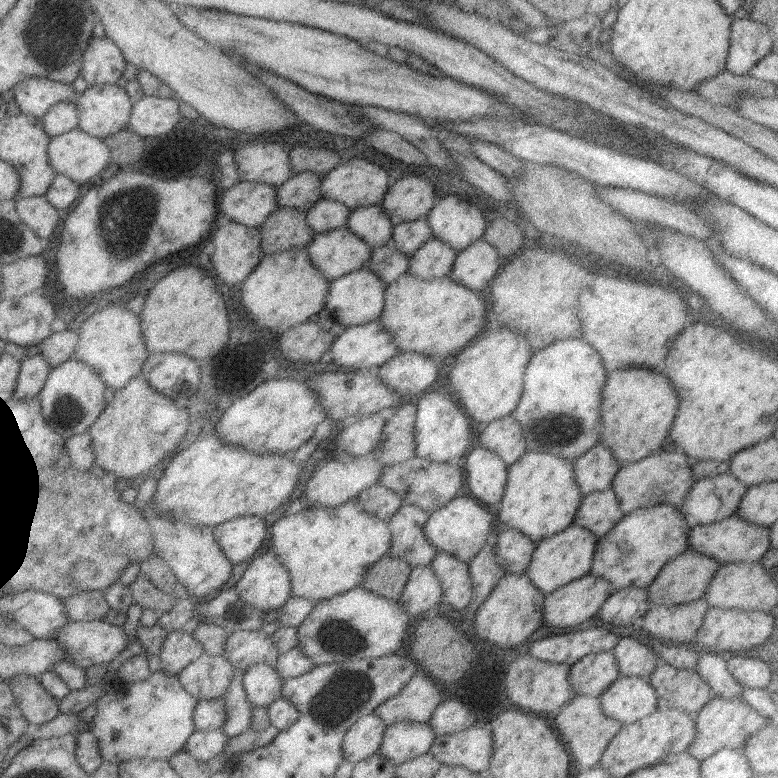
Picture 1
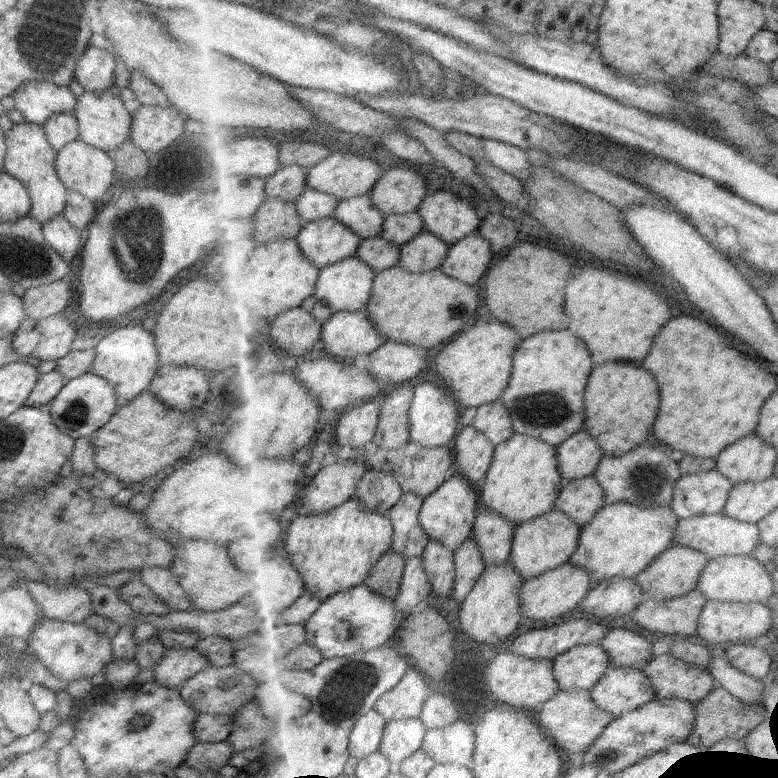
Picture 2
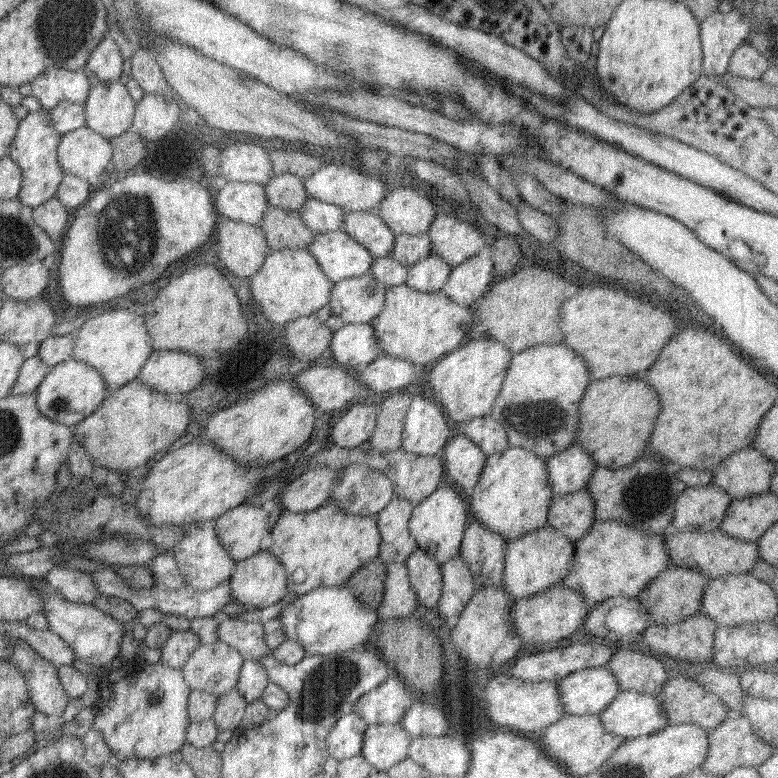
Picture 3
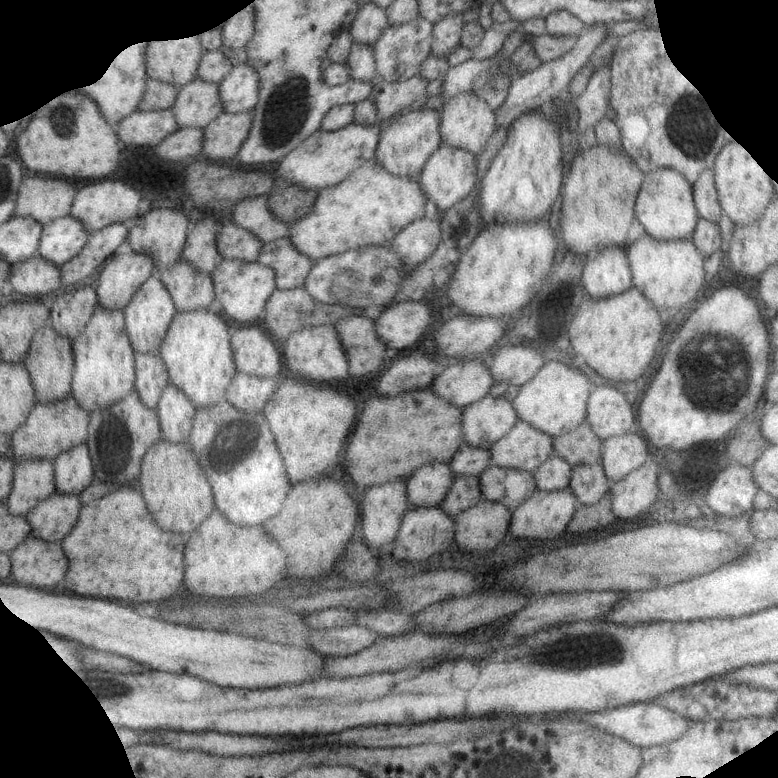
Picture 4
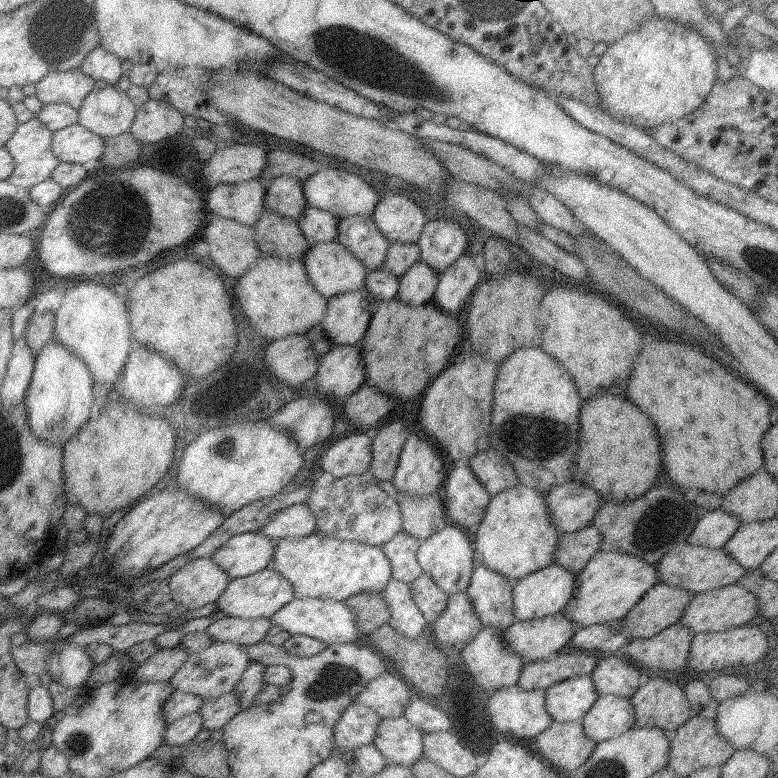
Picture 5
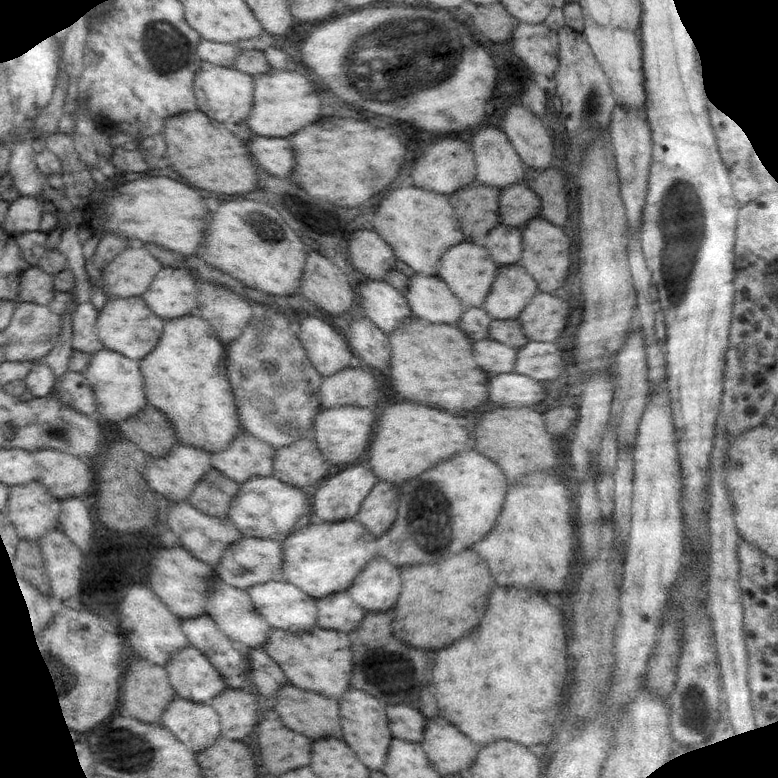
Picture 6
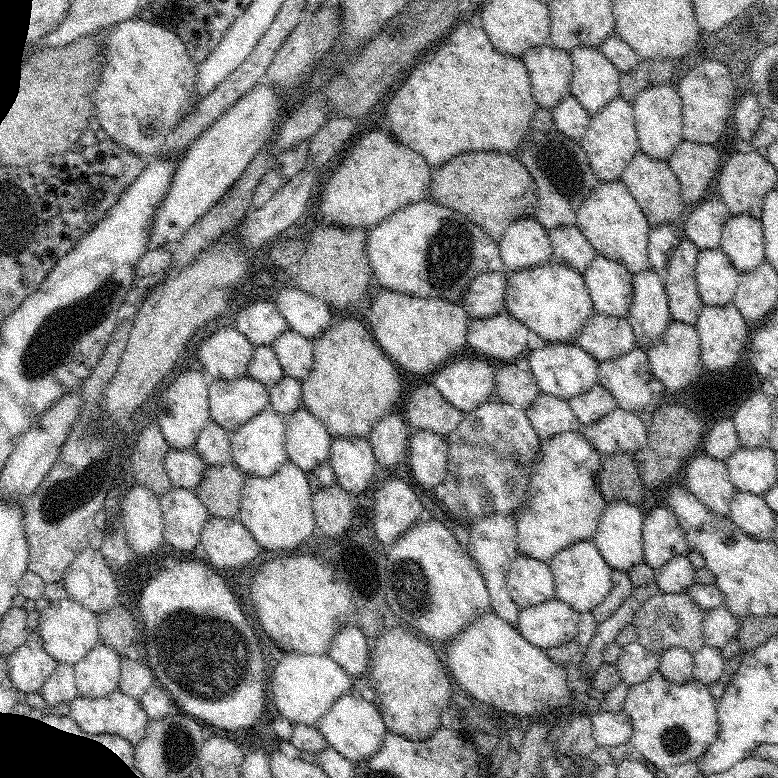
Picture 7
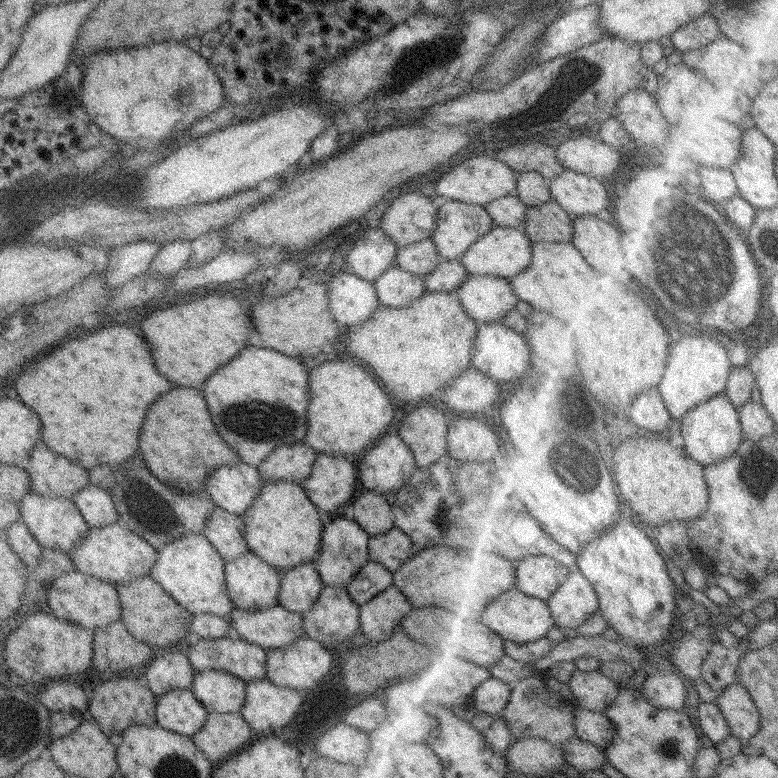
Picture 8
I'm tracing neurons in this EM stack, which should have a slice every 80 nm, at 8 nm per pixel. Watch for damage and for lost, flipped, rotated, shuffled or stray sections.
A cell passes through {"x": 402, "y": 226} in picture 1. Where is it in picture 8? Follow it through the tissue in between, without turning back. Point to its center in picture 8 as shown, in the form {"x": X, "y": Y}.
{"x": 419, "y": 258}

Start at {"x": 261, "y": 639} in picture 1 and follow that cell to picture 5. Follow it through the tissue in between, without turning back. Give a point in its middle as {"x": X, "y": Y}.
{"x": 248, "y": 633}

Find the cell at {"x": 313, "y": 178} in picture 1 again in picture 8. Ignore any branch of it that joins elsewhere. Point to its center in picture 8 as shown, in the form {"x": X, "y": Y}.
{"x": 533, "y": 188}

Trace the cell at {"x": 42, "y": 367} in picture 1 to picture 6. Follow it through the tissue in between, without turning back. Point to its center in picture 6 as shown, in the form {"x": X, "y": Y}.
{"x": 223, "y": 55}

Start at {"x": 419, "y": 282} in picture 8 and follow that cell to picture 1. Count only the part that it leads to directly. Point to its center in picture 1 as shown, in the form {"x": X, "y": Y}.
{"x": 433, "y": 260}

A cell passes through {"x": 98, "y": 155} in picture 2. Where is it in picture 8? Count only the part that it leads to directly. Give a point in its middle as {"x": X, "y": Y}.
{"x": 717, "y": 143}

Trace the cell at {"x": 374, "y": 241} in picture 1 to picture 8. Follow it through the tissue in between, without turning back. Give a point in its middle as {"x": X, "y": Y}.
{"x": 461, "y": 226}

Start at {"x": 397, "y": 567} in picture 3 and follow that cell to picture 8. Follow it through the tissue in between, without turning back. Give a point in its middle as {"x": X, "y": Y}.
{"x": 381, "y": 617}

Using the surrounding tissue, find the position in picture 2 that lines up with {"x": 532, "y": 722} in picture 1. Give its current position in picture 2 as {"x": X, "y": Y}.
{"x": 519, "y": 716}

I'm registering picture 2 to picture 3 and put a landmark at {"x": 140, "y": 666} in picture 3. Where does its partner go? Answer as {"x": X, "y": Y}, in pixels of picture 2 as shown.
{"x": 123, "y": 687}

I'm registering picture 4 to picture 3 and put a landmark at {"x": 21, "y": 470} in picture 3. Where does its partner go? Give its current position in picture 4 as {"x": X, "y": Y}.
{"x": 650, "y": 107}

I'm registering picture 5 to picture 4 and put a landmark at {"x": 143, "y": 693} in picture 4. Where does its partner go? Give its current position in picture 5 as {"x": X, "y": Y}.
{"x": 737, "y": 249}

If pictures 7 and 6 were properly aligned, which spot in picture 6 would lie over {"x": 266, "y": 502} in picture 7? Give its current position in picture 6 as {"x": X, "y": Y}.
{"x": 428, "y": 222}

